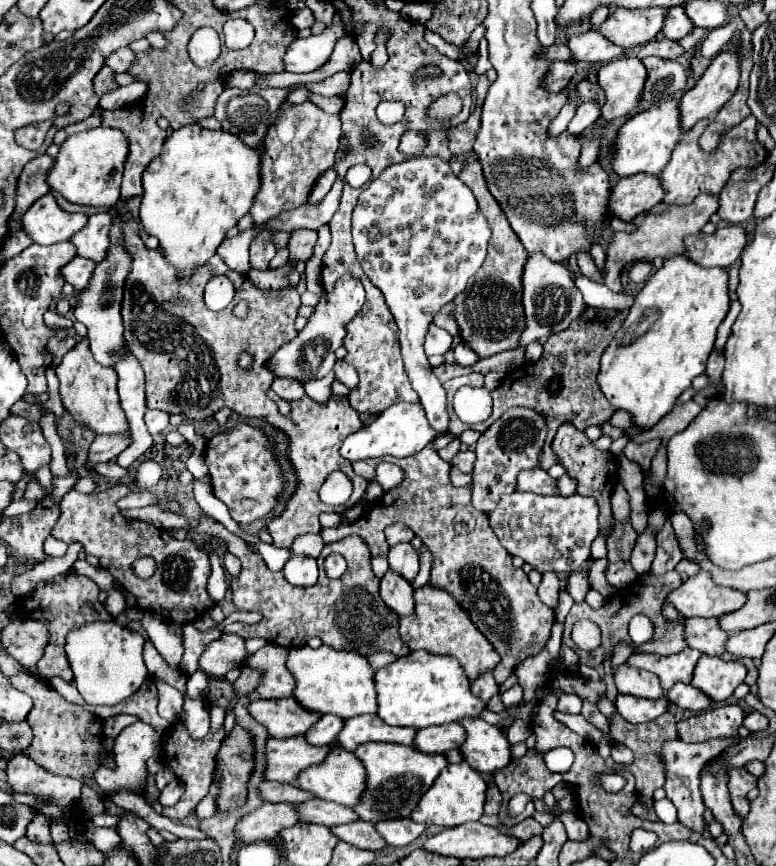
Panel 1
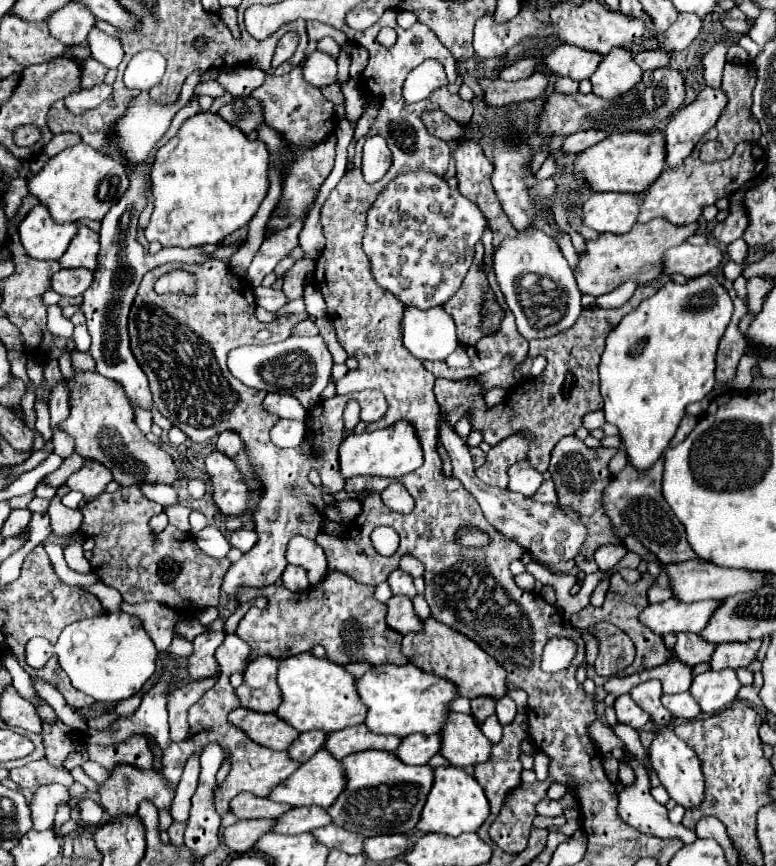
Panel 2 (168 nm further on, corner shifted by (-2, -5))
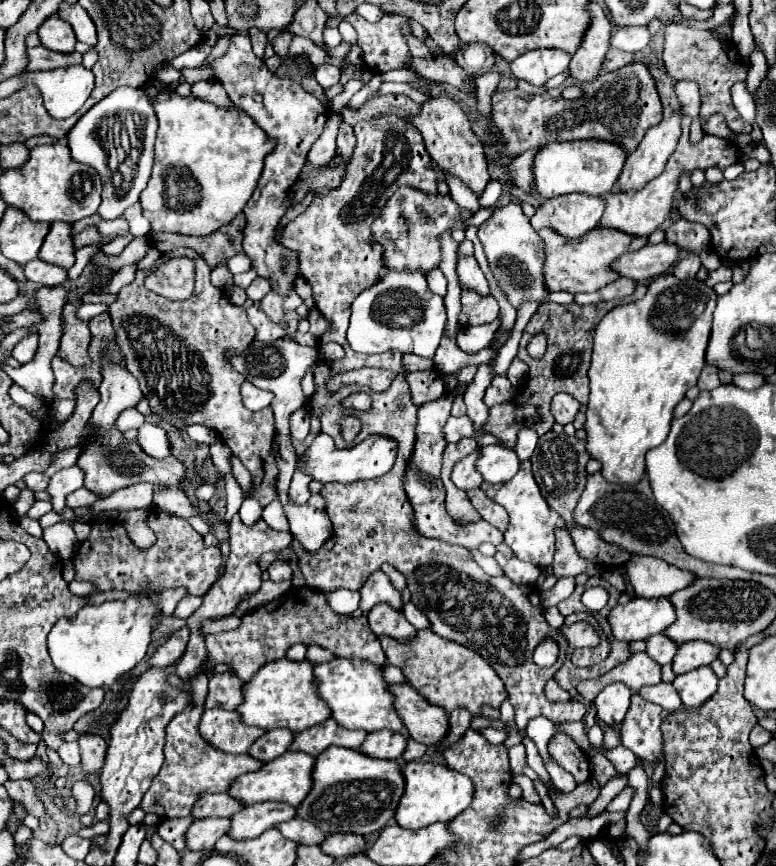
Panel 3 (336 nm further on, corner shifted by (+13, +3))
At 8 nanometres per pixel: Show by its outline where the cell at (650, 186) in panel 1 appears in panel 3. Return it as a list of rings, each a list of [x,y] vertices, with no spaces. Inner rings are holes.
[[[566,194],[544,202],[530,222],[534,230],[548,226],[562,236],[580,238],[600,224],[604,208],[606,204],[600,196]]]

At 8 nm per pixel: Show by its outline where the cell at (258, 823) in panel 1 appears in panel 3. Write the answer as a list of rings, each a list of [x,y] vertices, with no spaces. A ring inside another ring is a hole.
[[[202,818],[194,820],[186,832],[188,850],[210,850],[216,840],[230,830],[228,818]]]

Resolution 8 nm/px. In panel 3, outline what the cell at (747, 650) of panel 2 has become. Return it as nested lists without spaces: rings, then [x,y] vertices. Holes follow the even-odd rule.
[[[684,642],[678,646],[678,654],[674,656],[674,672],[676,674],[684,674],[690,672],[694,668],[700,668],[704,664],[712,664],[714,660],[718,660],[720,648],[716,648],[714,644],[708,642]]]

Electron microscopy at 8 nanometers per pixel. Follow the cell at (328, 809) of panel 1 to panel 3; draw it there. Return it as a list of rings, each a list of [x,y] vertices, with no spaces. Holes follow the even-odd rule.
[[[264,802],[264,804],[246,806],[244,812],[232,816],[232,828],[228,834],[238,840],[256,838],[264,830],[292,820],[296,816],[296,810],[298,810],[296,806],[282,802]]]

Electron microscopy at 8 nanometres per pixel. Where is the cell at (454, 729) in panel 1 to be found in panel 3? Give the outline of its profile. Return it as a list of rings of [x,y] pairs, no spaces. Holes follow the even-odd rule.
[[[380,730],[368,734],[368,740],[360,746],[360,752],[374,756],[374,758],[400,758],[406,750],[408,736],[406,732],[392,732],[392,730]]]

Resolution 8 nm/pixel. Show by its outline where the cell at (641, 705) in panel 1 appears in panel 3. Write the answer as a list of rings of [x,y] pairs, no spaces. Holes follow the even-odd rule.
[[[614,682],[614,684],[608,684],[596,698],[594,698],[594,704],[596,704],[596,710],[598,710],[598,718],[608,724],[608,726],[618,726],[626,712],[628,712],[628,706],[630,706],[630,694],[632,690],[628,690],[624,684],[620,682]]]

